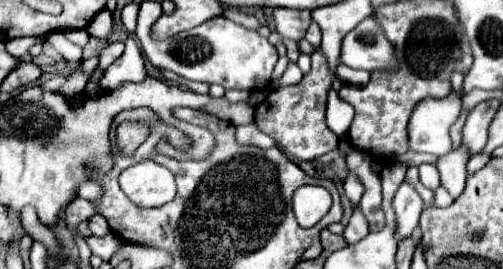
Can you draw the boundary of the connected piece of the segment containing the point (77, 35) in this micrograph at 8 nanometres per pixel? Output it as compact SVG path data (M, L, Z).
M85 29L67 30L65 37L74 44L87 44L90 36Z

